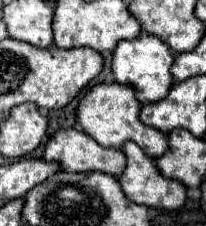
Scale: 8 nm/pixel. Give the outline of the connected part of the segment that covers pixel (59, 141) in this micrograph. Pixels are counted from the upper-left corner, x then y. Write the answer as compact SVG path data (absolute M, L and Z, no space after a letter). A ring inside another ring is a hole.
M61 129L45 145L45 161L59 161L63 171L101 171L119 177L125 169L125 153L97 145L79 129Z

